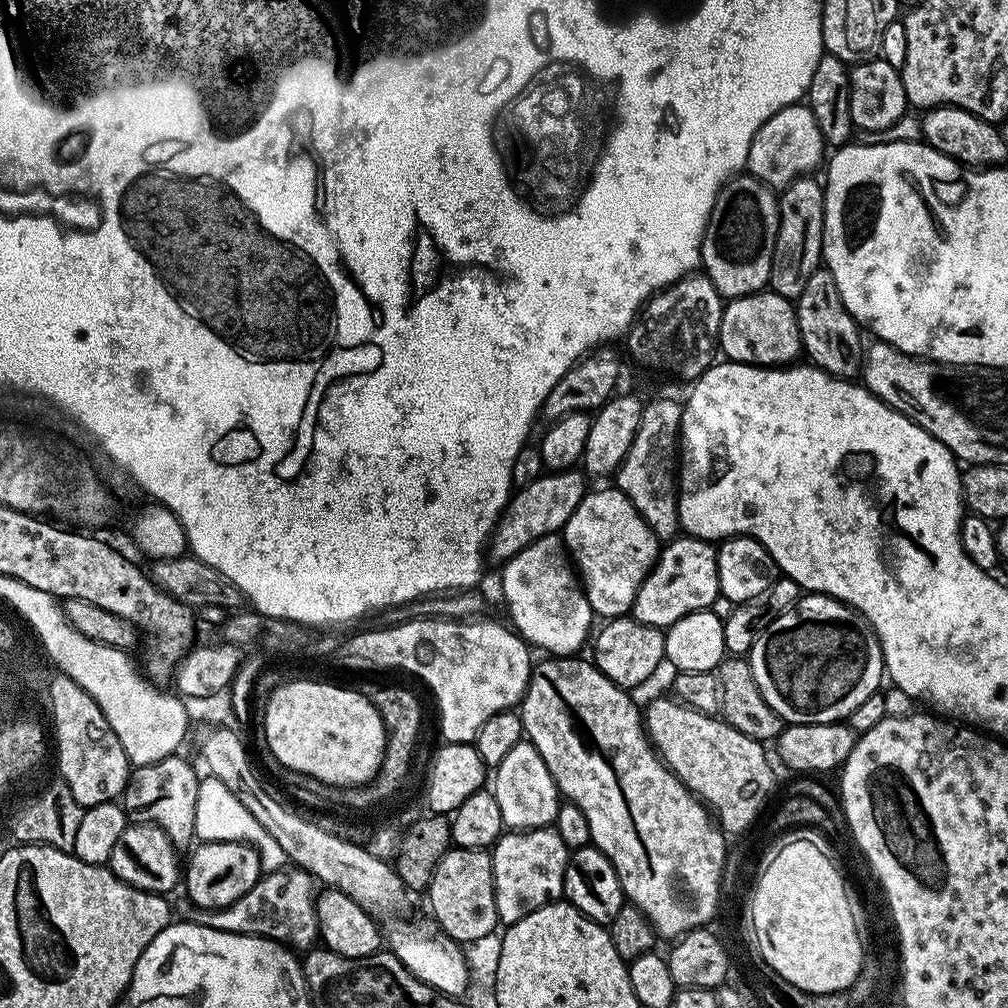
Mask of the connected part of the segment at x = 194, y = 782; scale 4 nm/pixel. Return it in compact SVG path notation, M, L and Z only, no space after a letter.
M167 756L153 764L133 767L122 793L122 807L131 823L158 826L180 850L196 836L196 807L202 779L201 773L196 773L191 762L182 757Z

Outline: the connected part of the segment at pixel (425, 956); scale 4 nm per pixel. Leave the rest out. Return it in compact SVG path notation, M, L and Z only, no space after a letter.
M394 920L388 926L385 925L384 938L389 951L398 957L404 968L414 974L416 979L430 985L433 991L448 998L460 998L465 995L470 971L464 951L454 940L440 931L434 920Z

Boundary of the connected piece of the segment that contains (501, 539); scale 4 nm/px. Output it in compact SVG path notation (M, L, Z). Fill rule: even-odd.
M552 470L542 474L534 482L517 487L486 545L487 559L491 563L493 560L497 566L503 566L536 539L559 533L566 526L570 514L578 510L578 502L582 502L589 491L590 485L587 482L589 483L583 471Z

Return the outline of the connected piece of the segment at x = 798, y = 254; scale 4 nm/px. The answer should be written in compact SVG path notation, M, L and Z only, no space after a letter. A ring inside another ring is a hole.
M816 178L795 180L793 184L783 189L778 196L780 225L778 226L776 245L774 246L772 273L768 282L771 291L793 302L802 294L806 282L810 282L810 274L814 274L814 270L821 267L822 264L822 253L824 251L824 185L819 179L817 181L812 179Z

